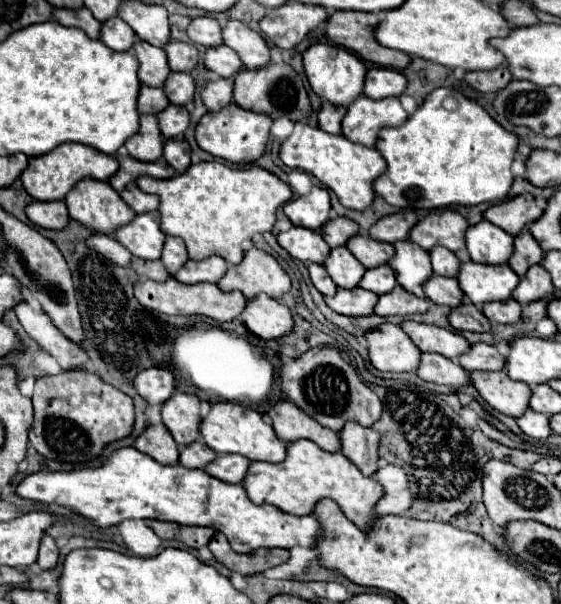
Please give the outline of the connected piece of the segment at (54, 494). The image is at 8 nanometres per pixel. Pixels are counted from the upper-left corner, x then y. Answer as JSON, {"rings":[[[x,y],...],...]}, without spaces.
{"rings":[[[135,447],[115,451],[109,461],[97,469],[69,473],[39,471],[27,475],[19,483],[17,495],[41,503],[57,503],[91,519],[97,527],[113,527],[125,519],[159,519],[179,525],[213,527],[229,539],[237,553],[251,553],[261,547],[315,547],[321,537],[321,525],[313,515],[297,517],[283,513],[273,505],[255,505],[249,501],[243,485],[219,481],[201,469],[161,465]]]}

